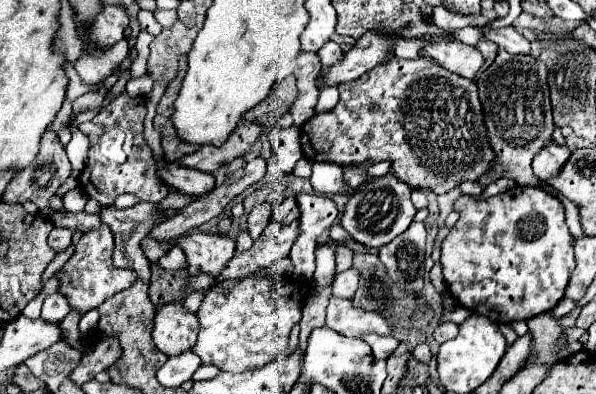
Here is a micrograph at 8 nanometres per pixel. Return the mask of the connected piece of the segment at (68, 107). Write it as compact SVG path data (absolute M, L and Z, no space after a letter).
M66 98L64 104L62 104L62 108L60 108L60 112L58 112L58 116L56 116L56 120L52 122L50 128L52 128L56 134L60 134L60 130L62 130L70 120L72 120L72 104L70 104L70 98Z

